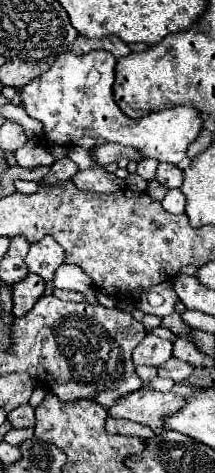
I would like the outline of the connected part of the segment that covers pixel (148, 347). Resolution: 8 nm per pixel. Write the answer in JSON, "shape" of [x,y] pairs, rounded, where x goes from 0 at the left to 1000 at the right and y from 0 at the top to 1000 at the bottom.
{"shape":[[[698,702],[623,736],[623,748],[614,748],[623,770],[679,770],[679,774],[716,774],[716,778],[763,770],[791,753],[800,753],[800,723],[753,719]]]}

